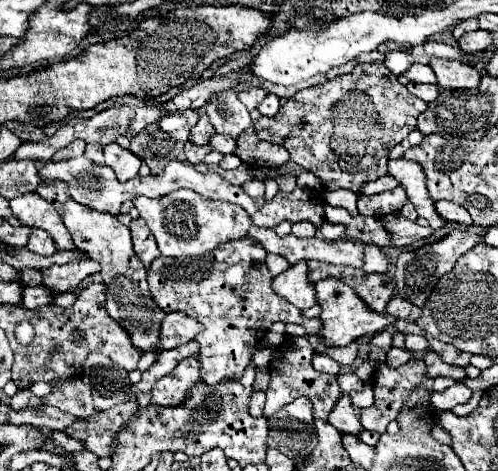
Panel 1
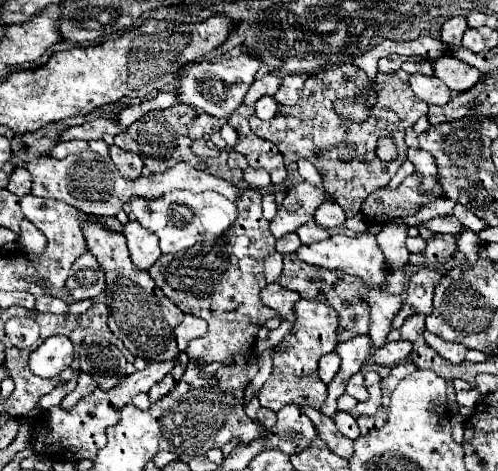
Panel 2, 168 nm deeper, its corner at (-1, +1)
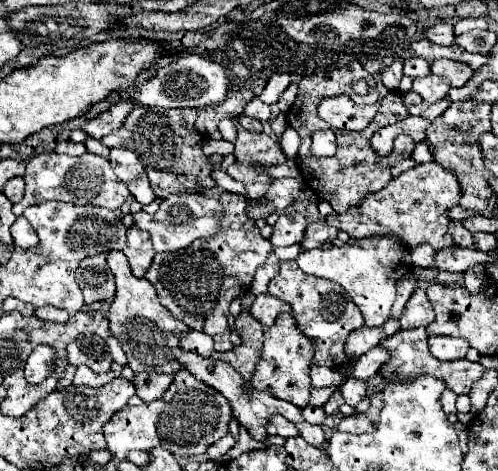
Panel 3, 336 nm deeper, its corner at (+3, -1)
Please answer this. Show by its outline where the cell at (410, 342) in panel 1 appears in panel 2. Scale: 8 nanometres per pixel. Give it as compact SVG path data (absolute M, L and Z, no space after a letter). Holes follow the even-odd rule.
M394 341L394 343L386 343L378 351L374 351L372 359L378 365L390 365L392 367L392 365L408 359L410 351L412 351L412 345L408 345L408 341Z

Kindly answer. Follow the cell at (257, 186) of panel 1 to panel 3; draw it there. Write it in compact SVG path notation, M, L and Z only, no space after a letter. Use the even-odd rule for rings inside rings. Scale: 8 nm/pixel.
M222 193L220 203L224 207L222 231L210 239L200 239L176 253L156 253L146 279L154 285L160 303L190 329L208 333L214 339L216 351L234 349L230 341L228 307L234 299L250 291L254 273L262 267L272 253L272 243L260 235L260 229L252 217L248 217L248 199L238 193Z

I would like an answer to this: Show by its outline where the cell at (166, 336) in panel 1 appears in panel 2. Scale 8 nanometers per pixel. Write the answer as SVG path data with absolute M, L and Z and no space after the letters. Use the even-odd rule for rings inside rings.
M184 315L184 321L174 329L176 341L178 341L178 349L184 351L192 339L206 335L206 329L208 329L208 325L206 325L204 319L198 319L198 317L192 317L192 315Z

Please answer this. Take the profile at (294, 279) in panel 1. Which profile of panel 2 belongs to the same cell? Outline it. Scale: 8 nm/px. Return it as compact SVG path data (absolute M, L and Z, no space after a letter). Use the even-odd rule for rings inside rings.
M270 283L262 289L260 299L266 307L274 309L282 321L292 321L292 305L300 299L296 297L296 293L292 293L290 289L284 289L276 283Z

